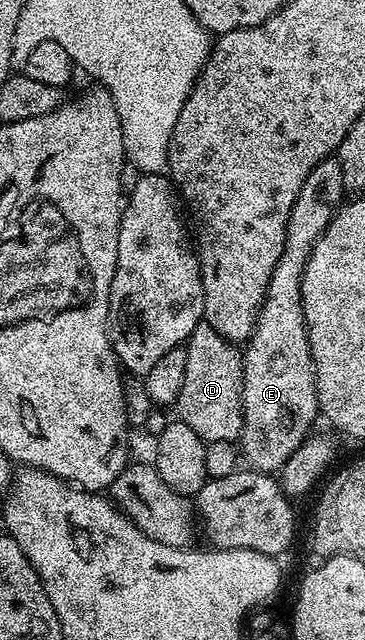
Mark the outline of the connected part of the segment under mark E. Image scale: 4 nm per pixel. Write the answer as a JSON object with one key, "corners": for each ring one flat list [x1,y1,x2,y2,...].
{"corners":[[337,155,316,162,304,178,304,186,300,186,300,198,296,198,296,206,292,206,292,214,288,214,288,230,284,254,280,254,280,262,276,262,276,270,272,270,272,278,268,282,266,297,258,317,254,323,254,333,245,341,242,352,242,409,244,410,244,426,240,437,240,452,249,467,256,472,274,474,282,469,288,458,311,435,315,427,314,419,319,419,320,409,316,394,316,378,314,377,314,359,310,353,310,339,304,318,302,305,302,275,310,257,310,251,319,236,324,234,328,222,334,217,347,195,344,186,344,170]]}

